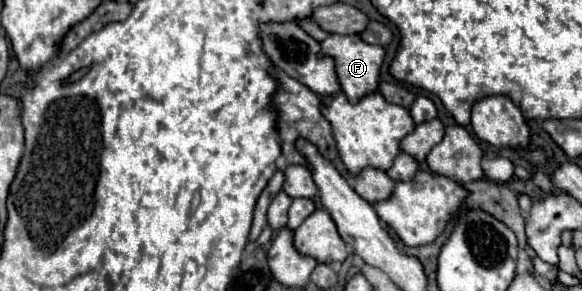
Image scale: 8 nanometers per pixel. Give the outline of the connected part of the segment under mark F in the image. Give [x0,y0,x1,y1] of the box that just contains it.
[319,35,385,103]

